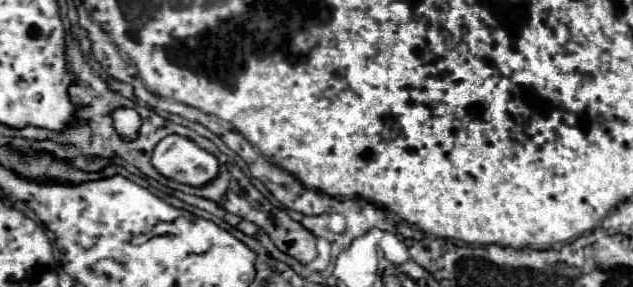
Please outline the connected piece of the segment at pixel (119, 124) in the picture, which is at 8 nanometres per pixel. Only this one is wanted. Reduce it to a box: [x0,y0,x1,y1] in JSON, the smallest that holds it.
[112,108,140,140]

